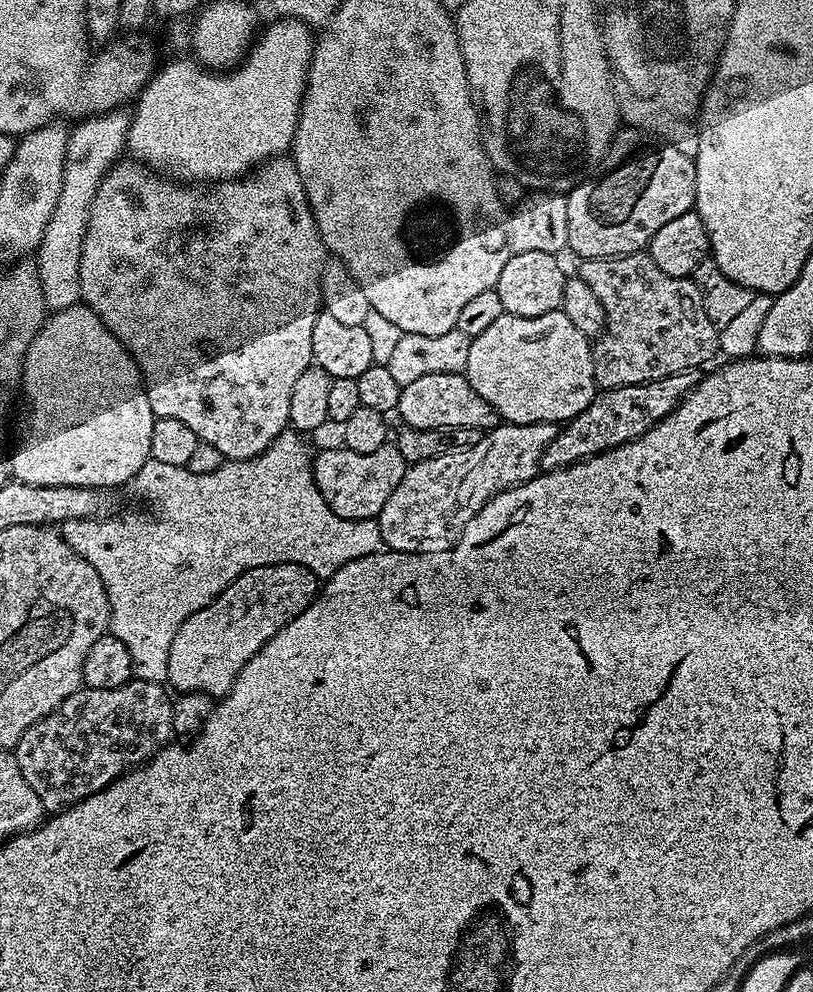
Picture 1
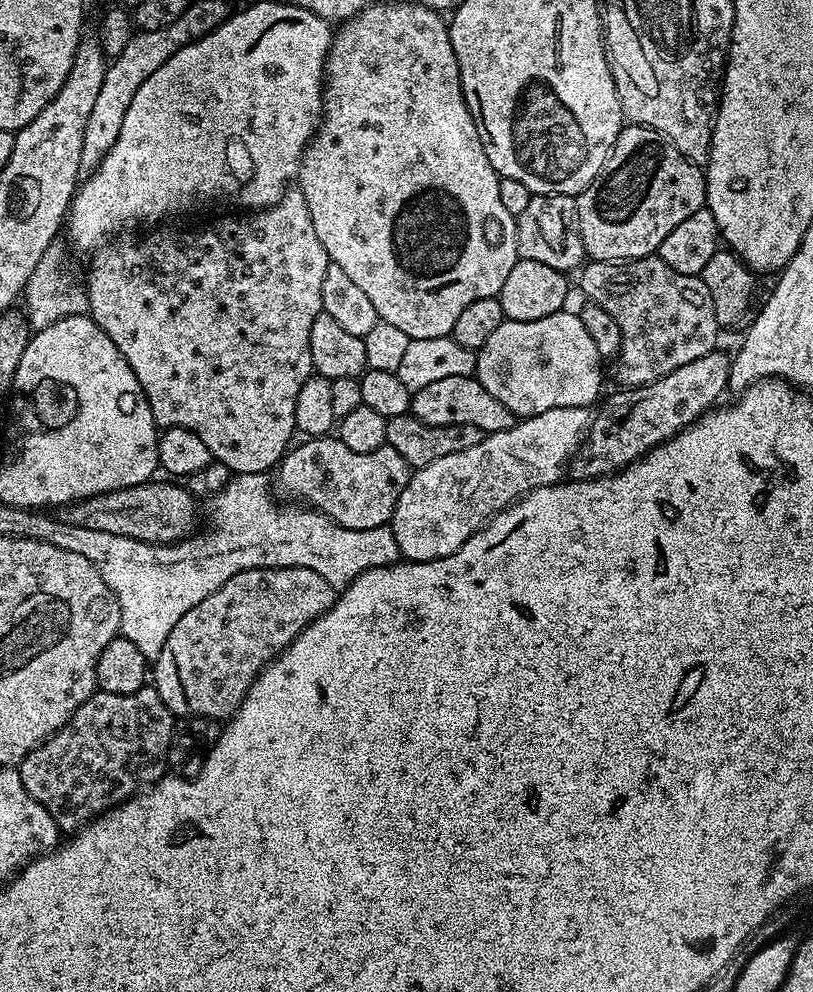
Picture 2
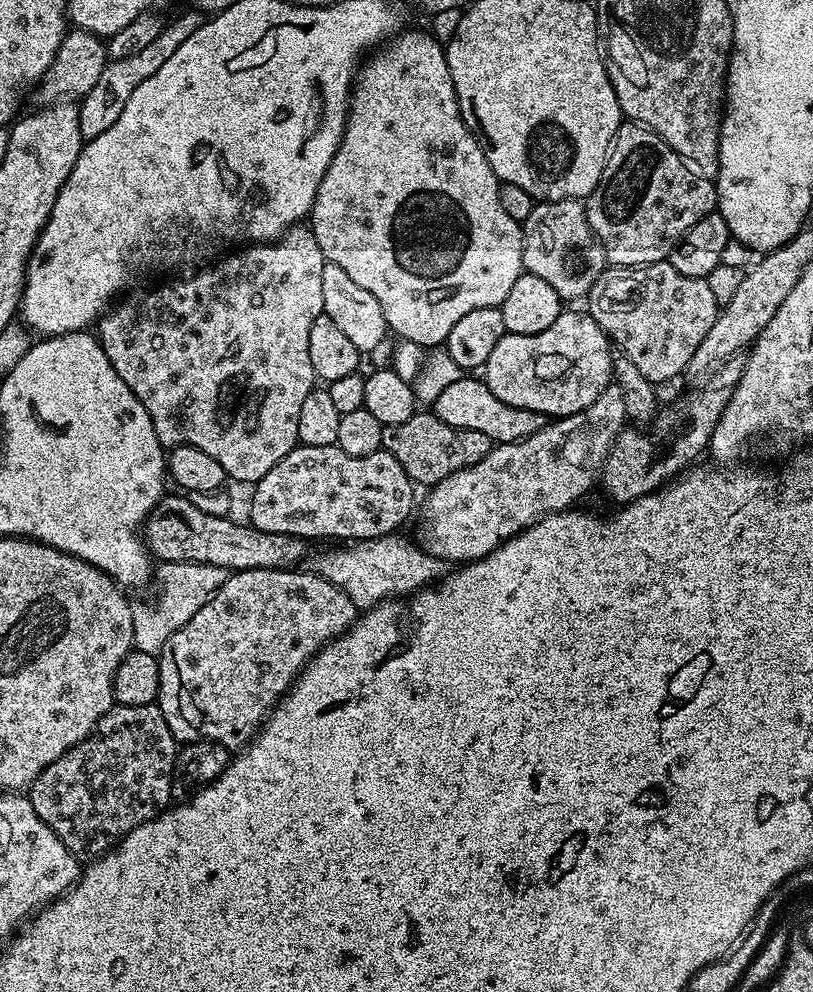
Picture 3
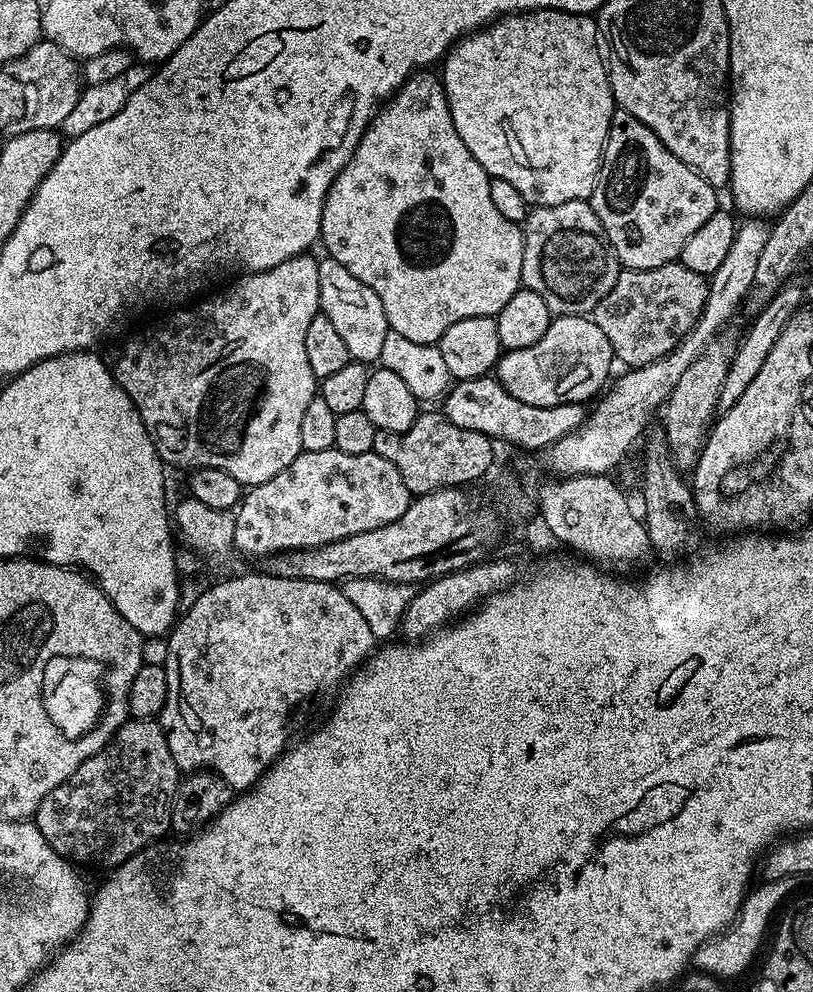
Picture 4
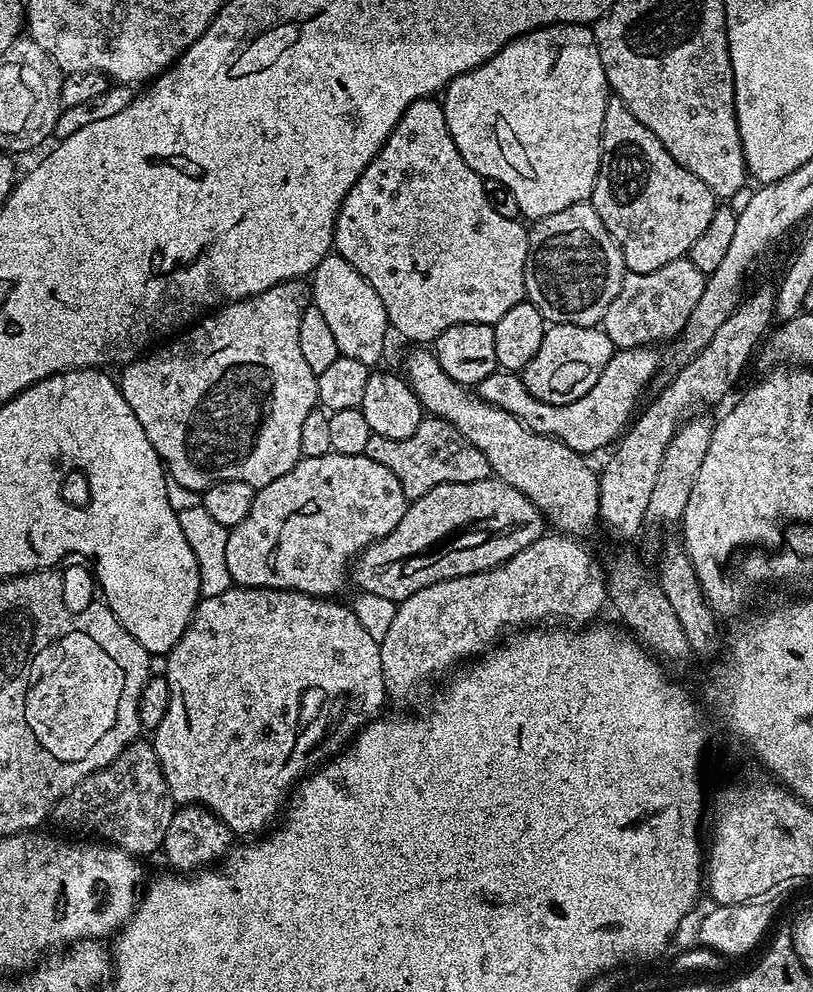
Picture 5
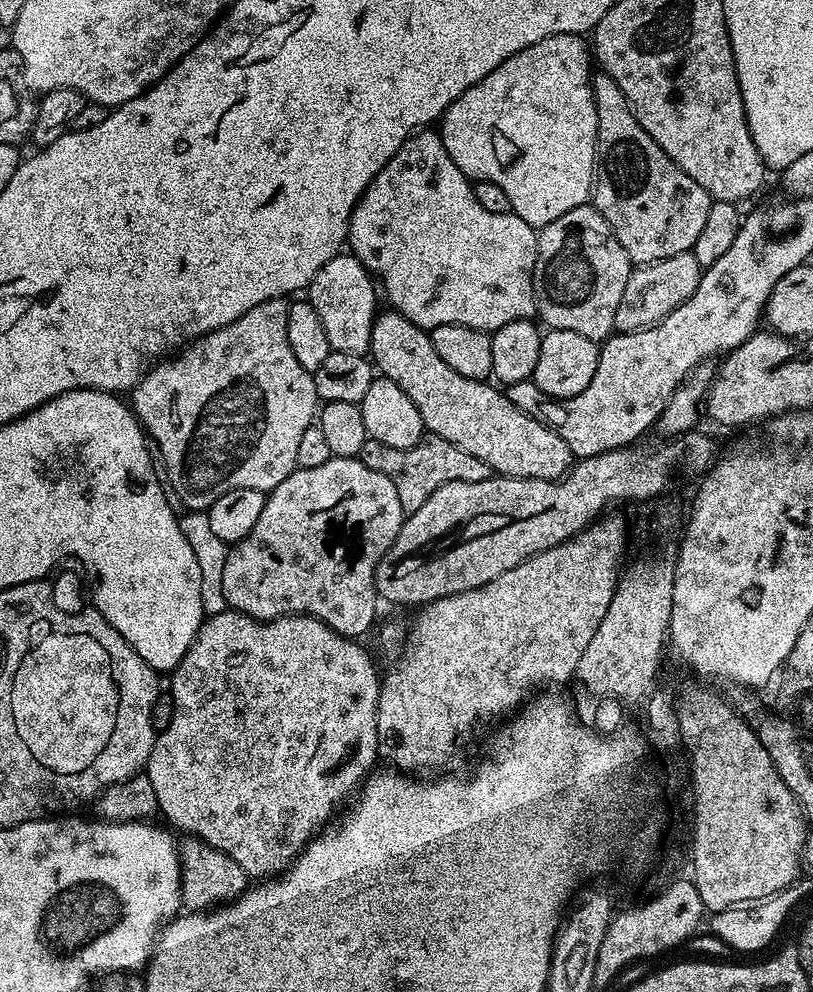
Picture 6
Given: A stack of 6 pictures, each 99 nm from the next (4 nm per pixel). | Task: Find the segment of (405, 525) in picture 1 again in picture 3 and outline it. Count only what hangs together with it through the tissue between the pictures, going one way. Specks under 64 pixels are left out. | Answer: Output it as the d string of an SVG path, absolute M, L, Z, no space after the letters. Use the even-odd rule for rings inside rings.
M615 382L608 385L598 398L586 410L578 414L561 416L545 423L542 430L522 438L517 444L497 444L490 454L482 458L482 462L474 462L474 466L466 466L450 478L442 478L442 482L431 485L427 489L428 497L424 500L424 509L420 516L424 519L424 529L420 532L419 547L429 556L437 556L439 560L449 562L471 562L481 560L486 554L509 540L522 529L535 524L549 512L562 512L573 507L575 500L580 500L592 484L597 483L608 459L610 446L616 435L626 424L626 406L622 402L622 390L618 390Z

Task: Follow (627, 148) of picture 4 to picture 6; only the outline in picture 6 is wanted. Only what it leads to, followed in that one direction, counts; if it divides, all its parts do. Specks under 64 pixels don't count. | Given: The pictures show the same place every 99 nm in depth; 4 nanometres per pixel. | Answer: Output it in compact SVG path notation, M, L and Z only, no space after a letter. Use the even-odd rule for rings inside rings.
M602 70L597 71L592 78L592 93L598 110L597 162L594 177L596 211L602 214L633 265L653 264L659 260L674 258L674 254L690 252L694 242L698 242L698 234L702 234L706 214L710 214L710 206L714 203L712 197L660 149L658 142L654 142L654 138L646 134L646 130L642 130L622 90L618 90L618 82L614 82L614 78L610 78Z

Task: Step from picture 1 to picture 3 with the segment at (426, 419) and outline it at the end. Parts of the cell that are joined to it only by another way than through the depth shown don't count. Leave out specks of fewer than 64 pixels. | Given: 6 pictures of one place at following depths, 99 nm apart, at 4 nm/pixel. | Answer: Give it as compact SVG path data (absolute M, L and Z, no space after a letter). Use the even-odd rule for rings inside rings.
M465 378L446 386L442 394L438 394L434 405L434 411L446 426L458 426L466 430L478 430L486 434L486 438L492 440L493 445L517 444L522 438L542 430L546 423L546 417L541 412L534 410L522 410L518 406L510 406L502 402L502 398L494 398L483 379Z

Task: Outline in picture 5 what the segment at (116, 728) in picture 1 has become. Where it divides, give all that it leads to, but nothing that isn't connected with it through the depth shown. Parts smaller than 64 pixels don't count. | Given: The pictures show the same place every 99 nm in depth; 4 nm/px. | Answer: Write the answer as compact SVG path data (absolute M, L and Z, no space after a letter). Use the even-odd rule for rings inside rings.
M137 738L110 766L82 778L52 808L51 819L74 834L98 834L99 839L135 856L156 853L163 847L170 818L177 805L166 786L158 754L147 739Z

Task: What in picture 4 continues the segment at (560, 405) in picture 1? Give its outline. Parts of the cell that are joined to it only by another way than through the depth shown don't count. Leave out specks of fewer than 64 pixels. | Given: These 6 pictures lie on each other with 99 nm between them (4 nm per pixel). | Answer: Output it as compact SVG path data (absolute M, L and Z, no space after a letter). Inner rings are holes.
M556 316L534 346L505 351L496 363L494 375L514 398L529 406L584 404L609 383L612 364L612 347L595 320L588 316Z

